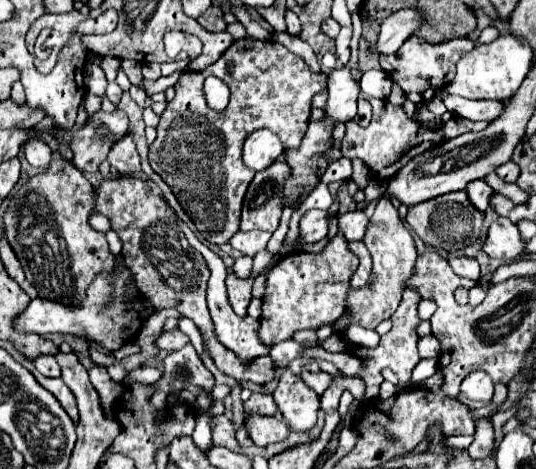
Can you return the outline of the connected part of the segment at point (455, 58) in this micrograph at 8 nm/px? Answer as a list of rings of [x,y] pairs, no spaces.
[[[410,37],[402,45],[402,49],[398,49],[394,55],[378,55],[378,61],[380,61],[380,67],[394,81],[398,81],[398,85],[404,89],[406,97],[410,101],[414,101],[416,105],[420,105],[420,103],[428,103],[442,87],[446,87],[454,79],[456,63],[462,59],[462,55],[472,51],[472,47],[474,47],[474,43],[466,37],[450,39],[448,43],[438,43],[432,47],[428,47],[428,43],[420,37],[418,39]]]

